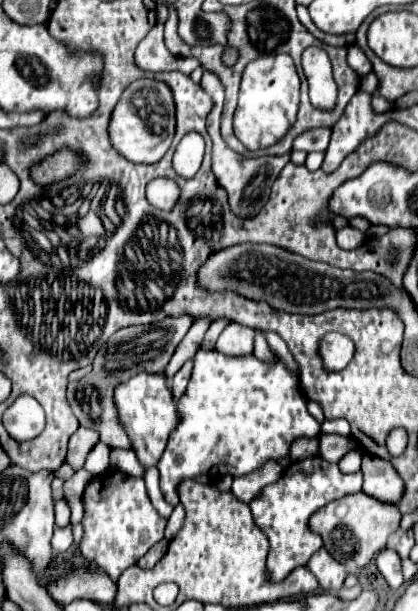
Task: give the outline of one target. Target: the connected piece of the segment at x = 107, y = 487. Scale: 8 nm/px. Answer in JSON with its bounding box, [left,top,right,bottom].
[81,470,167,582]

